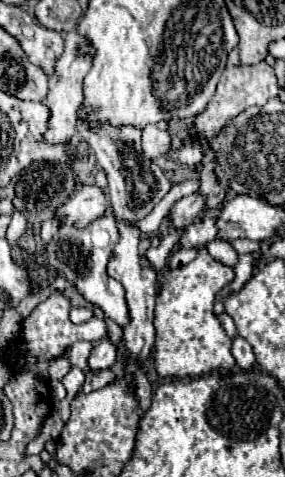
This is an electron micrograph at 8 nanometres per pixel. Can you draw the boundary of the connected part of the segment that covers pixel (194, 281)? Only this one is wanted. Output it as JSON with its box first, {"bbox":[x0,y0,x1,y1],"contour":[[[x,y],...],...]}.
{"bbox":[154,249,234,379],"contour":[[[202,249],[186,267],[162,275],[154,309],[154,367],[160,377],[194,379],[214,371],[232,371],[230,339],[212,313],[216,291],[226,287],[232,279],[234,271],[212,259],[206,249]]]}

